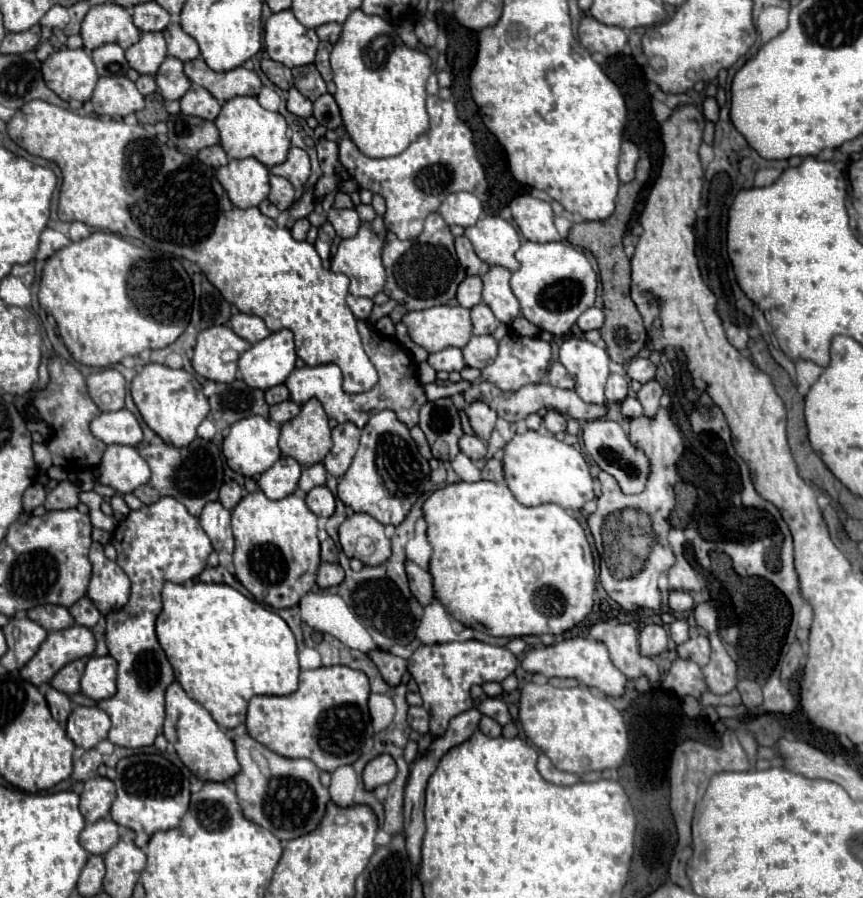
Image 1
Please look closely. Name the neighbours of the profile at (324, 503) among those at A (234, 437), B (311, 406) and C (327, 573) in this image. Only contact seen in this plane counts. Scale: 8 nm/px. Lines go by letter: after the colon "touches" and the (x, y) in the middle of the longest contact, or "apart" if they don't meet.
A: apart
B: apart
C: apart

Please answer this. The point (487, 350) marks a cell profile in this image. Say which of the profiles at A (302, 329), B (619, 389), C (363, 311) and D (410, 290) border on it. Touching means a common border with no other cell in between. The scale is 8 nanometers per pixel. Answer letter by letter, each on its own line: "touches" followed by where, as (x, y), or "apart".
A: apart
B: apart
C: apart
D: apart

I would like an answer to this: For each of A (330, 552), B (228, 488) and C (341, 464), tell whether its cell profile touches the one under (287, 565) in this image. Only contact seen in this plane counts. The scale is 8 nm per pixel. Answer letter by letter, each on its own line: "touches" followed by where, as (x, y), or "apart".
A: touches (319, 550)
B: touches (238, 501)
C: apart

